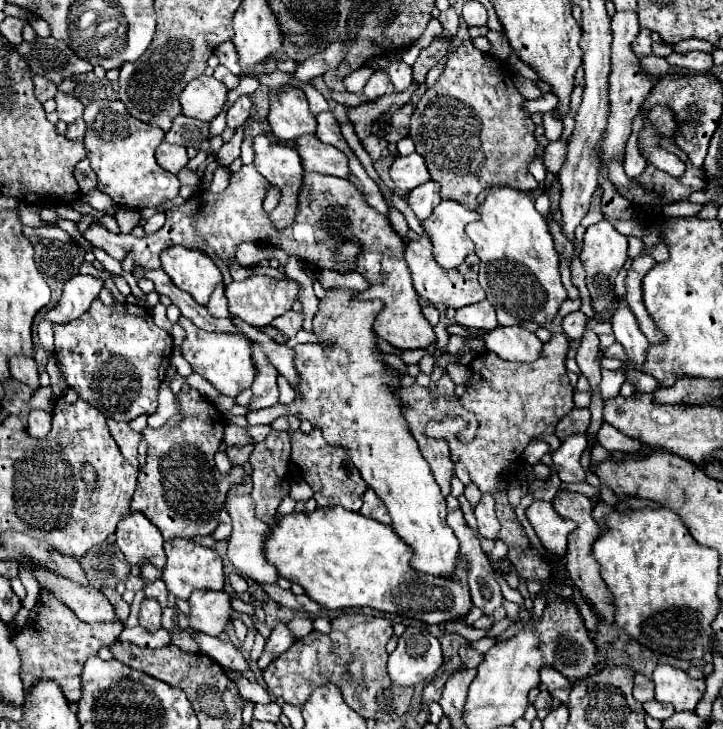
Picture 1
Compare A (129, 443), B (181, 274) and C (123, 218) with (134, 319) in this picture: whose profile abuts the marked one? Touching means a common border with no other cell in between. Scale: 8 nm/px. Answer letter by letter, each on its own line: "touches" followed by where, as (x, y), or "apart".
A: touches (117, 420)
B: apart
C: apart

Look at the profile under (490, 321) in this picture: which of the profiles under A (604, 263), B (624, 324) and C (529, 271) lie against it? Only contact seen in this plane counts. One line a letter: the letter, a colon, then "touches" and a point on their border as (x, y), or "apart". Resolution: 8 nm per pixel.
A: apart
B: apart
C: touches (493, 308)

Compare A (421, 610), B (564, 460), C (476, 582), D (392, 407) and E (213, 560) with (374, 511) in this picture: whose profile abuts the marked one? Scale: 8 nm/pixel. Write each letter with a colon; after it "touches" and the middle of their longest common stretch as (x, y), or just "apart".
A: touches (373, 518)
B: apart
C: apart
D: touches (383, 503)
E: apart

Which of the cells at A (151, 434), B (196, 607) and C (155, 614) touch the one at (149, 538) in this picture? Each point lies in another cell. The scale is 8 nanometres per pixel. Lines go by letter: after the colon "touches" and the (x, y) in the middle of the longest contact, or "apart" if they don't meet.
A: touches (151, 522)
B: apart
C: apart

